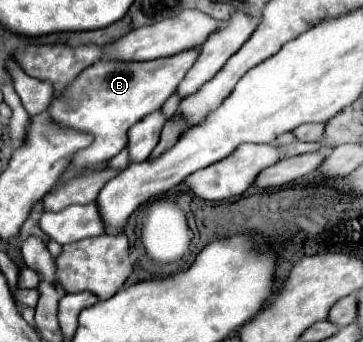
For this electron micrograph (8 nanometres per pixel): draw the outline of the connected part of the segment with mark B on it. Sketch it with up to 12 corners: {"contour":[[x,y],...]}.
{"contour":[[199,48],[149,62],[101,60],[51,102],[95,142],[73,168],[111,160],[159,110]]}

